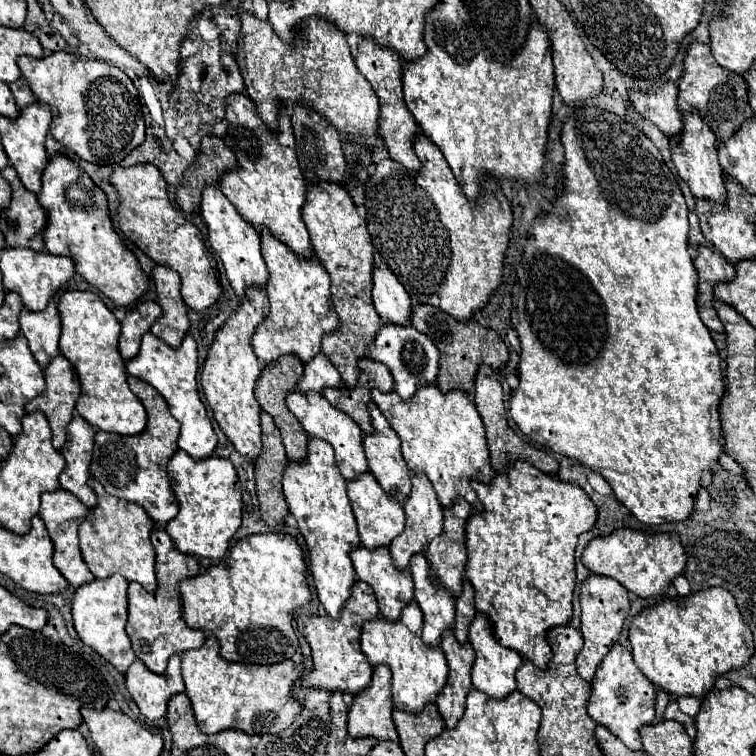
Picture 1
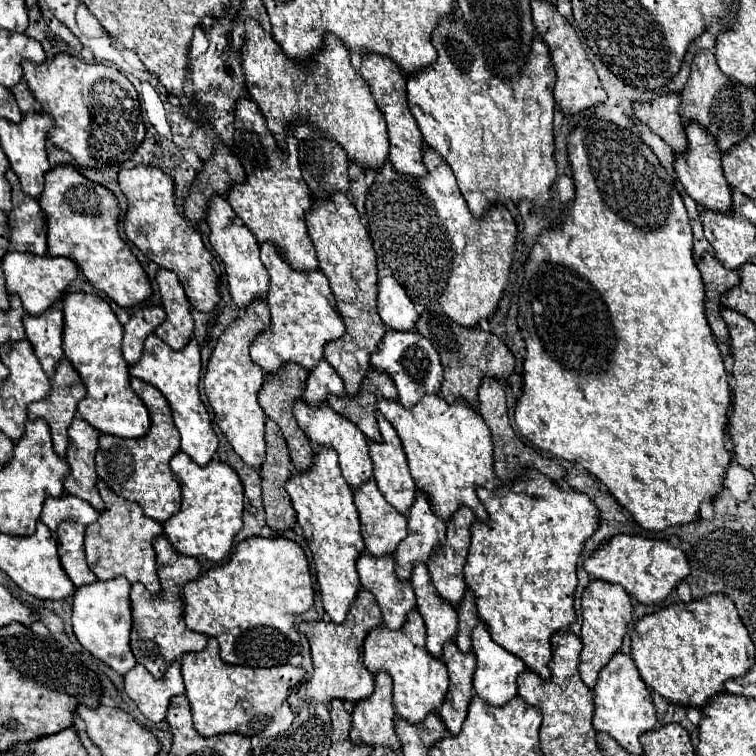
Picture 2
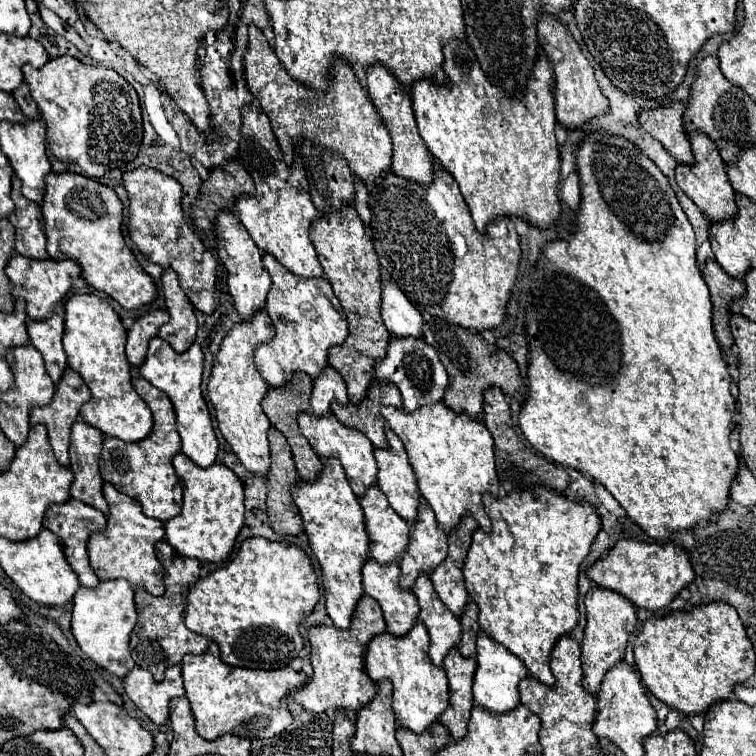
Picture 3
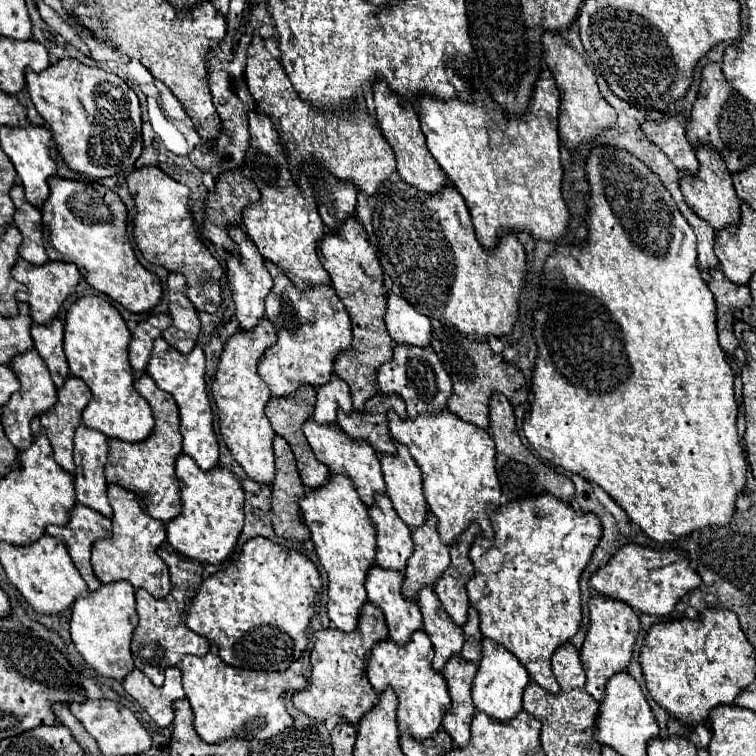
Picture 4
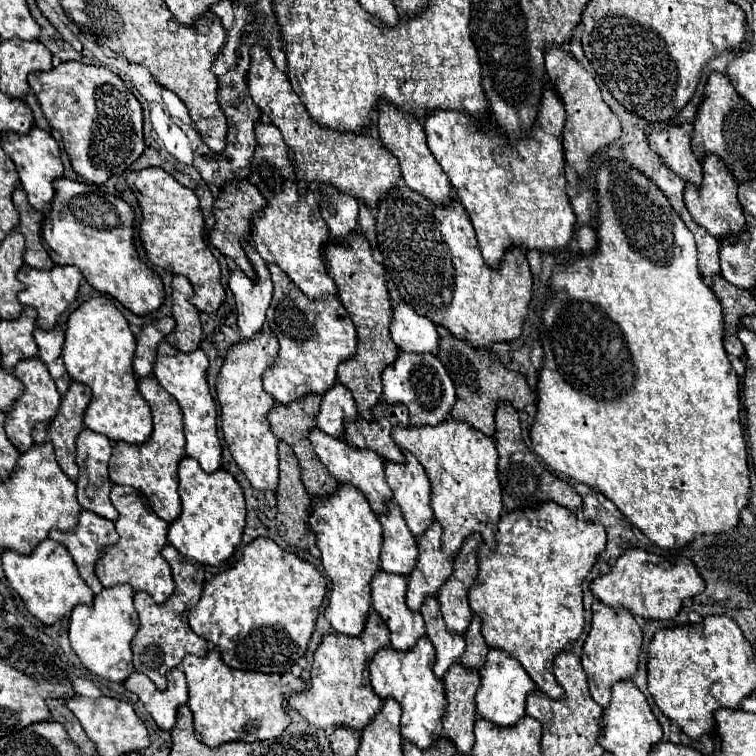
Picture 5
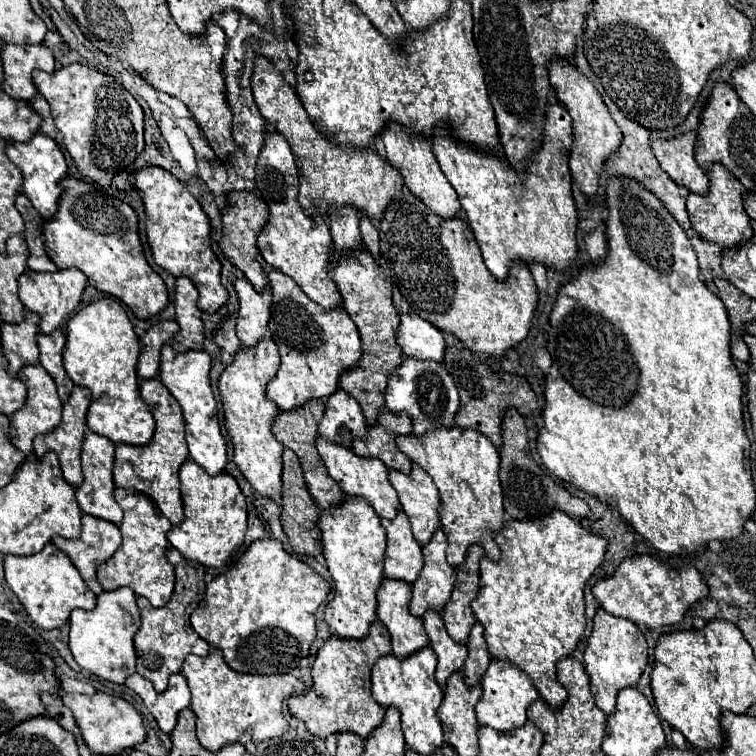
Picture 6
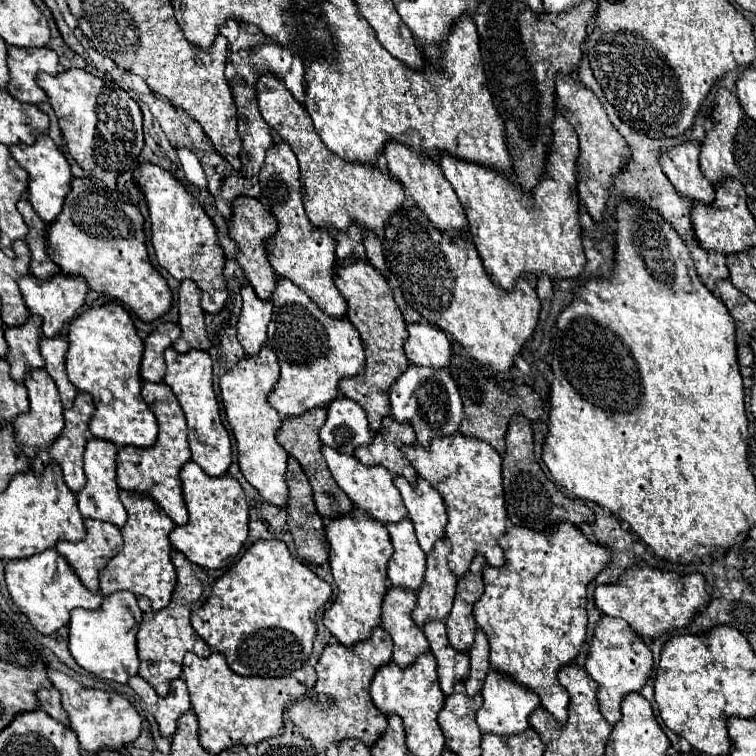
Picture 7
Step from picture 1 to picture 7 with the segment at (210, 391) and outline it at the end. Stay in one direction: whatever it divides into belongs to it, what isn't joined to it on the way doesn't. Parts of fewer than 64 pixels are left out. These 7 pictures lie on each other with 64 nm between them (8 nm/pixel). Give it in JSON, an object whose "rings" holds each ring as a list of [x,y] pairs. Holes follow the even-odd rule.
{"rings":[[[264,344],[256,356],[242,358],[220,378],[220,394],[226,410],[228,424],[232,428],[236,448],[238,448],[238,466],[244,478],[274,506],[286,506],[288,488],[286,488],[286,456],[288,452],[276,442],[276,430],[282,424],[280,414],[268,404],[270,388],[274,388],[280,376],[280,366],[274,350]]]}

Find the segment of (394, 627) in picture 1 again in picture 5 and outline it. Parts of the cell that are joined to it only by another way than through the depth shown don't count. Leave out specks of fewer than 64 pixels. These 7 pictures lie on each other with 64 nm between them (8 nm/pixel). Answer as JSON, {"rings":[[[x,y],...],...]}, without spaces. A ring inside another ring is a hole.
{"rings":[[[428,638],[418,640],[410,650],[394,650],[392,646],[380,648],[370,660],[370,682],[374,692],[380,698],[396,698],[402,706],[400,732],[406,740],[414,742],[418,748],[428,748],[442,734],[442,714],[446,710],[446,692],[444,682],[438,680],[432,672],[434,664],[434,646]]]}

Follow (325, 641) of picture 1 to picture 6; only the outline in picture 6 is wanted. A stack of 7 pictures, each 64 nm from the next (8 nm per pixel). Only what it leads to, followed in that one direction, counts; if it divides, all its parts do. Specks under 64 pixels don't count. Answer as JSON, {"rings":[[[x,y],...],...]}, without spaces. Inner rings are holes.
{"rings":[[[374,620],[368,636],[360,640],[342,640],[338,636],[330,636],[316,654],[316,662],[312,666],[312,688],[302,696],[288,698],[290,714],[300,718],[312,734],[322,738],[332,732],[356,732],[358,736],[366,738],[384,718],[384,708],[372,698],[370,670],[372,664],[390,650],[390,634],[380,620]]]}

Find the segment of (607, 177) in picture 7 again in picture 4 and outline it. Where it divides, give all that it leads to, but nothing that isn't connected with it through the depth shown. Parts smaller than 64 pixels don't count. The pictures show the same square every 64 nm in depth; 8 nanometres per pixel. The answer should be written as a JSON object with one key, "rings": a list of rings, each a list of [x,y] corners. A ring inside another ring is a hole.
{"rings":[[[544,32],[542,34],[542,54],[544,62],[552,70],[560,92],[560,112],[558,112],[558,128],[560,138],[566,142],[566,148],[572,150],[584,142],[592,142],[606,126],[614,126],[614,108],[602,98],[596,76],[584,62],[584,58],[564,40],[558,32]]]}

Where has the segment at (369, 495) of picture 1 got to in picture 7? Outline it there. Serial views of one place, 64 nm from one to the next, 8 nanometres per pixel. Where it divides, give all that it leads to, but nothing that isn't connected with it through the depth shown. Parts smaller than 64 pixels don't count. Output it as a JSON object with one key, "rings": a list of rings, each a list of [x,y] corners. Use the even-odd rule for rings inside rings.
{"rings":[[[410,518],[396,524],[386,524],[386,528],[394,548],[392,558],[388,560],[390,584],[418,590],[418,584],[422,584],[422,572],[426,568],[426,554],[416,542]]]}

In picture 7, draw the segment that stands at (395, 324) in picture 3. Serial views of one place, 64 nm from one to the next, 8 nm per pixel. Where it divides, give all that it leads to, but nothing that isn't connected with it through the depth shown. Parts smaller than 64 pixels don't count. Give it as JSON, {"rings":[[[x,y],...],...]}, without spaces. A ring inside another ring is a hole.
{"rings":[[[408,322],[406,324],[408,338],[404,342],[404,352],[412,364],[444,368],[450,364],[452,346],[446,334],[424,322]]]}

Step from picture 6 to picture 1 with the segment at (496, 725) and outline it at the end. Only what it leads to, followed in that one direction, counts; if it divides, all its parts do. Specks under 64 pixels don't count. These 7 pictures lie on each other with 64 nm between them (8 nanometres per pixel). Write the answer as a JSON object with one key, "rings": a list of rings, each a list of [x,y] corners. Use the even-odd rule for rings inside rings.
{"rings":[[[476,612],[474,622],[470,624],[470,634],[468,634],[474,652],[476,652],[476,660],[472,666],[472,684],[474,688],[478,688],[480,692],[488,694],[490,698],[506,698],[510,692],[516,690],[516,670],[522,664],[522,656],[516,650],[504,648],[496,642],[494,632],[492,632],[492,624],[488,620],[486,614]]]}

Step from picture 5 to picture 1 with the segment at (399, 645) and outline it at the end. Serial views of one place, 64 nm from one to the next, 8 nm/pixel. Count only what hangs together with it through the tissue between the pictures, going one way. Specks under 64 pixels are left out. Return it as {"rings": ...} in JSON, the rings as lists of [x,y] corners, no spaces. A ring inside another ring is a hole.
{"rings":[[[358,546],[350,552],[350,560],[354,564],[354,570],[356,570],[356,576],[358,580],[362,582],[368,582],[374,592],[376,592],[376,600],[378,600],[378,608],[380,608],[380,614],[388,620],[398,620],[402,608],[414,600],[414,590],[412,590],[412,574],[408,568],[400,570],[392,564],[390,560],[390,554],[388,554],[388,548],[382,546],[382,548],[374,548],[374,550],[368,550],[364,546]]]}

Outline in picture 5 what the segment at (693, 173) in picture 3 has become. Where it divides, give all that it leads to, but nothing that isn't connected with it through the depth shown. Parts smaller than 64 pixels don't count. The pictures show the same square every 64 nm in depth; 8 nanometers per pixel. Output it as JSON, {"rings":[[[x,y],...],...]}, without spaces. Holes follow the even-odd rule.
{"rings":[[[710,152],[702,158],[702,172],[704,172],[704,178],[700,186],[686,184],[684,188],[684,202],[686,202],[688,212],[694,216],[694,220],[702,228],[708,228],[708,232],[716,238],[724,238],[728,234],[742,232],[744,230],[744,212],[736,198],[738,182],[734,180],[732,172],[726,168],[726,164],[716,154],[710,154]]]}

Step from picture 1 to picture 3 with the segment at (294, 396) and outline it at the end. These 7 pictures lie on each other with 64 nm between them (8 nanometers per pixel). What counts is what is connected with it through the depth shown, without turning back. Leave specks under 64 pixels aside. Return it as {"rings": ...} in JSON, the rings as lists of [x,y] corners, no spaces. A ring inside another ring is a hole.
{"rings":[[[310,410],[300,412],[298,414],[298,424],[302,434],[306,436],[306,440],[310,442],[310,446],[314,448],[314,452],[320,458],[328,458],[328,456],[336,456],[342,462],[342,468],[346,472],[346,478],[352,486],[352,490],[362,496],[366,492],[366,488],[376,484],[376,474],[378,474],[378,466],[374,460],[374,448],[372,442],[358,430],[344,426],[334,414],[326,414],[326,416],[316,416]]]}

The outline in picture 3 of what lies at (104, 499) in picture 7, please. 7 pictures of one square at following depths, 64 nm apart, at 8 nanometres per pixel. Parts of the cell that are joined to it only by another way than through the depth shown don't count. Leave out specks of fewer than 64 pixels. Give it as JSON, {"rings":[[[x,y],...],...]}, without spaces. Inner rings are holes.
{"rings":[[[76,422],[70,434],[70,468],[74,480],[70,484],[70,496],[82,500],[100,512],[108,512],[108,504],[102,496],[102,476],[98,472],[98,456],[102,448],[104,434],[86,424]]]}

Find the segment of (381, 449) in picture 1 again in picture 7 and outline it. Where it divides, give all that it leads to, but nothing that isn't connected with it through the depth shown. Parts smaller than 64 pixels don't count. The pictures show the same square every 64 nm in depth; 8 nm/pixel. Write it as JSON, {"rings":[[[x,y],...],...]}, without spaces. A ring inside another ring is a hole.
{"rings":[[[394,476],[394,486],[400,490],[420,548],[428,552],[428,548],[444,536],[444,526],[448,520],[444,500],[440,498],[438,490],[424,478],[418,478],[416,484],[410,484],[402,476]]]}

